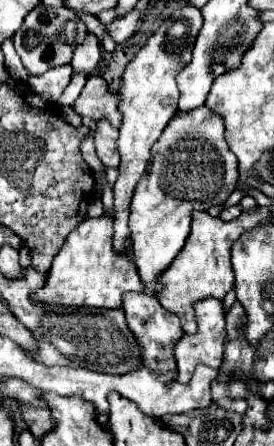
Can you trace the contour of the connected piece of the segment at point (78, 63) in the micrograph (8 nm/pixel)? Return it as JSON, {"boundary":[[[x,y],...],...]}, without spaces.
{"boundary":[[[87,34],[85,42],[79,44],[75,48],[75,52],[73,52],[73,60],[71,60],[73,74],[85,74],[85,76],[89,76],[95,70],[99,58],[101,58],[101,46],[99,46],[99,42],[97,42],[95,36]]]}

